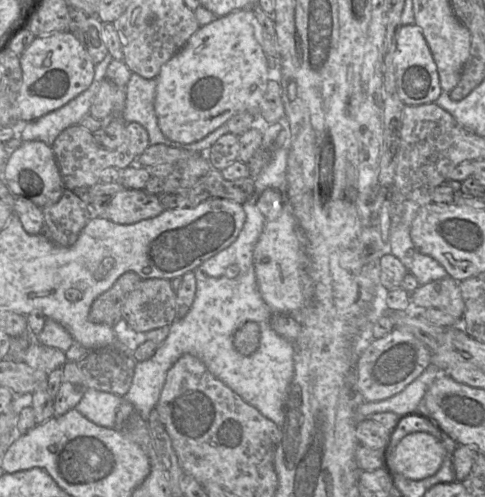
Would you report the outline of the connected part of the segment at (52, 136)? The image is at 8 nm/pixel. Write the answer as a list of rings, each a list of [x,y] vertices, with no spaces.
[[[107,54],[96,64],[94,78],[88,89],[57,110],[21,125],[19,136],[15,137],[20,137],[23,142],[37,140],[51,146],[63,130],[78,125],[89,114],[92,101],[105,80],[106,70],[112,60],[112,56]]]

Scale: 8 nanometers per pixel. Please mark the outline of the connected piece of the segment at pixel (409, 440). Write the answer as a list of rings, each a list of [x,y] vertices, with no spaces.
[[[426,432],[405,436],[392,453],[395,471],[411,480],[434,475],[444,460],[444,448],[439,441]]]

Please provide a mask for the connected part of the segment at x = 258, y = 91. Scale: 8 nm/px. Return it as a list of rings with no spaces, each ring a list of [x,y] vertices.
[[[252,9],[234,11],[217,17],[211,23],[200,26],[168,62],[156,78],[157,87],[154,109],[163,135],[179,144],[198,142],[224,125],[235,114],[245,111],[257,113],[269,82],[267,56],[254,35]]]

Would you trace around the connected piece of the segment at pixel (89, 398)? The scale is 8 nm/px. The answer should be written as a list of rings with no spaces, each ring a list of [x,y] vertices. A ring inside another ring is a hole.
[[[274,147],[271,150],[268,163],[254,178],[255,189],[253,195],[242,204],[246,220],[237,239],[229,247],[206,260],[193,271],[196,278],[196,292],[191,308],[183,318],[176,319],[170,324],[169,333],[166,339],[158,346],[155,354],[148,360],[136,363],[128,392],[124,396],[119,396],[92,388],[86,390],[75,409],[89,421],[102,427],[114,428],[116,410],[123,400],[132,403],[146,421],[157,405],[168,370],[182,355],[191,354],[197,357],[216,378],[221,380],[245,402],[255,407],[263,416],[279,427],[284,425],[289,389],[294,374],[295,346],[293,342],[279,335],[271,326],[274,311],[266,304],[258,290],[253,251],[267,221],[257,205],[258,199],[269,188],[281,191],[285,195],[288,155],[289,149],[287,148]],[[247,321],[255,322],[260,331],[259,345],[251,355],[242,354],[233,344],[235,331]]]

